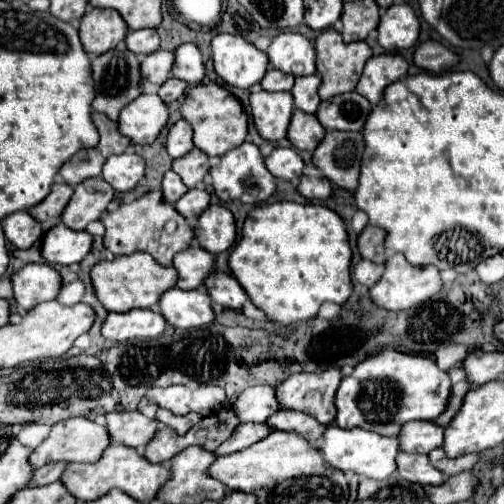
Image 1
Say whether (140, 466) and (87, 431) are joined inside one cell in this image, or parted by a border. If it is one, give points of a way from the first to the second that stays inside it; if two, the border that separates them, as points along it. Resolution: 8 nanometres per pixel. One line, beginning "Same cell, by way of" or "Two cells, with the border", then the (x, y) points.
Two cells, with the border (69, 463), (96, 463), (99, 459), (101, 459), (102, 454), (107, 450), (107, 447), (109, 447), (109, 445), (112, 442)

